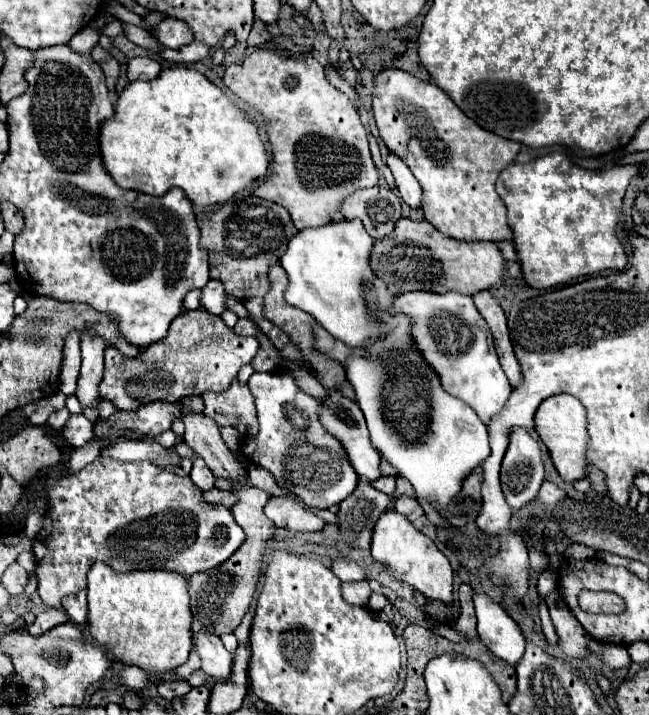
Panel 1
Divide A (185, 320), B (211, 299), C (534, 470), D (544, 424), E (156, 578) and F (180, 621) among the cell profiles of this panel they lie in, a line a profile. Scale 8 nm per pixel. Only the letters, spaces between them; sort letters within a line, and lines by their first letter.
A
B
C
D
E F

